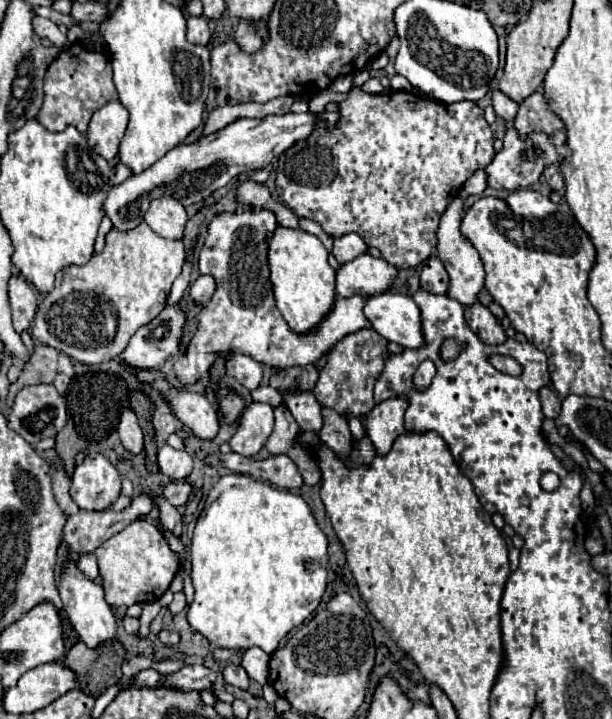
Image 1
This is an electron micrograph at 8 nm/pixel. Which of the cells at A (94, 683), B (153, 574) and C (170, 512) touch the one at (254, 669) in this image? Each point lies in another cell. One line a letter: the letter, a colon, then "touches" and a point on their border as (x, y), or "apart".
A: apart
B: apart
C: apart

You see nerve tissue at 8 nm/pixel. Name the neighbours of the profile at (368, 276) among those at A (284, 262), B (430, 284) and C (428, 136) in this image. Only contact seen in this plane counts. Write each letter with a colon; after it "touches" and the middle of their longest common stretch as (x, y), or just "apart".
A: touches (335, 284)
B: apart
C: touches (389, 262)

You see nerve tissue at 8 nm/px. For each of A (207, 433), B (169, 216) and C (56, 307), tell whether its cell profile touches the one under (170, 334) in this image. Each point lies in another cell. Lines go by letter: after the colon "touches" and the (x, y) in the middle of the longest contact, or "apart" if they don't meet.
A: touches (145, 369)
B: apart
C: touches (139, 328)

